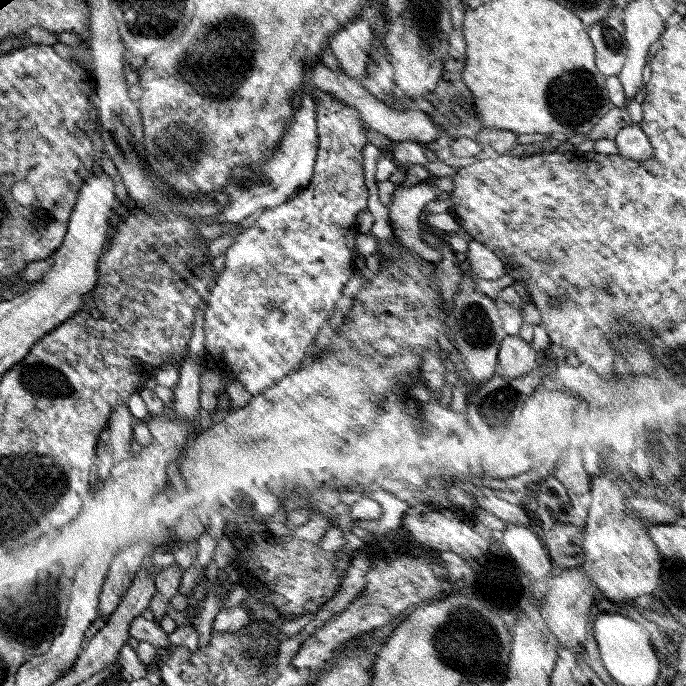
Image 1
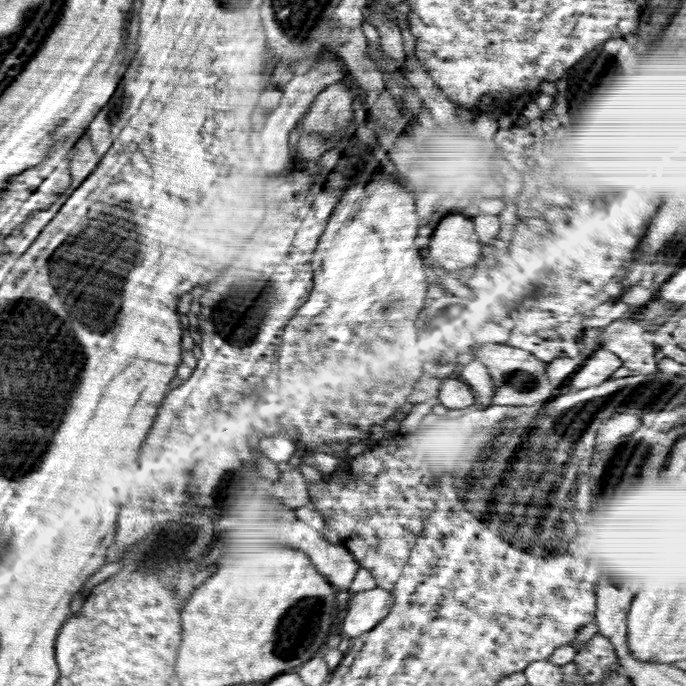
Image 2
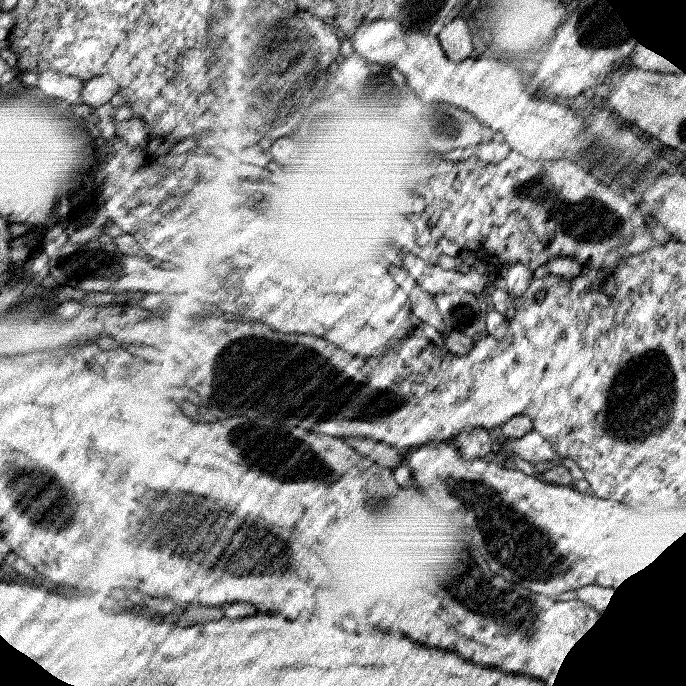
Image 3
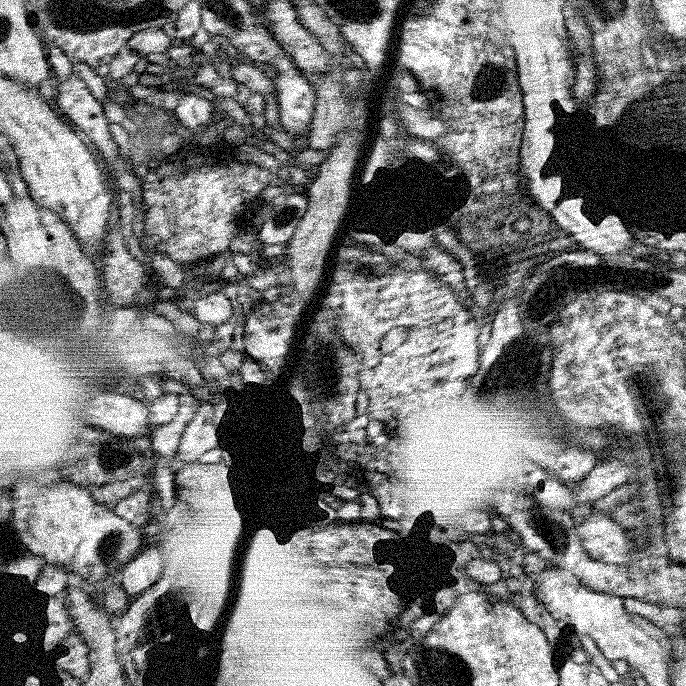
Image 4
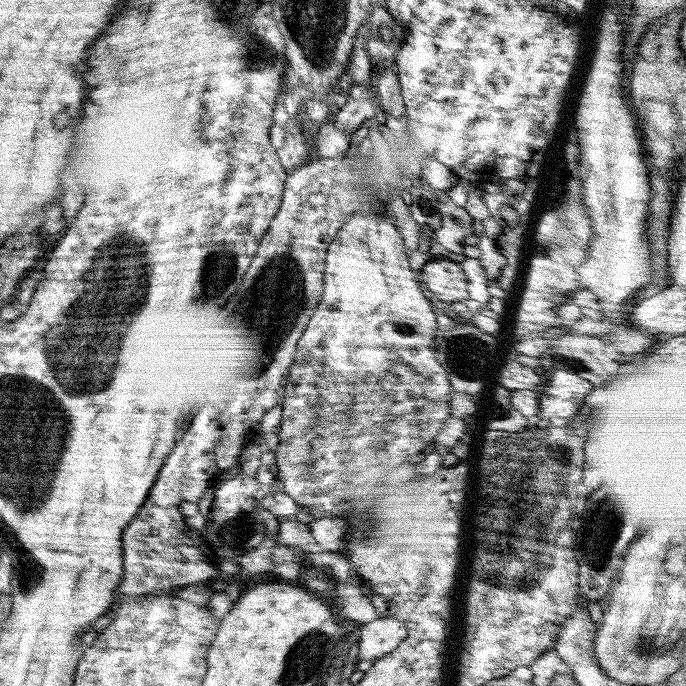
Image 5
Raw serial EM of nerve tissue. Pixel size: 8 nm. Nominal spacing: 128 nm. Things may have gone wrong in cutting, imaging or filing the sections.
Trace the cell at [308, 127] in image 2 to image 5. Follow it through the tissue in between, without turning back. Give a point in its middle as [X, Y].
[362, 103]

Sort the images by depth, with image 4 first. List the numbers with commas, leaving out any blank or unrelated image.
4, 1, 2, 5, 3

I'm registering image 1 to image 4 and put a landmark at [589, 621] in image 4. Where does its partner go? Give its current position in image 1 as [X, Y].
[427, 5]

